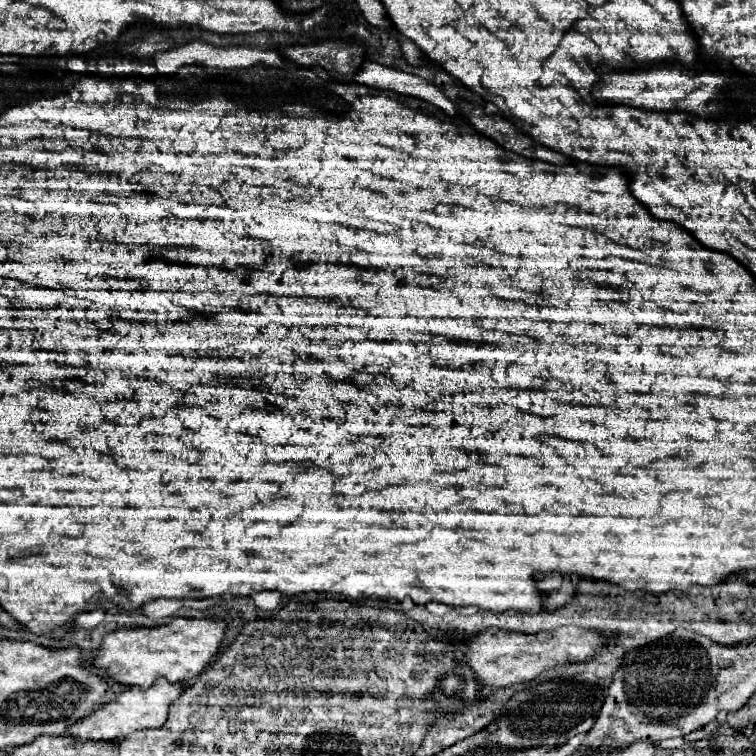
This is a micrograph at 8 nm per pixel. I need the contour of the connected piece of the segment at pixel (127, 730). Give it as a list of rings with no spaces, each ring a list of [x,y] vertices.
[[[159,678],[157,684],[149,686],[147,690],[139,688],[139,686],[131,686],[129,690],[125,690],[123,694],[119,694],[115,700],[111,700],[109,704],[105,704],[103,708],[99,708],[97,712],[85,716],[85,720],[79,720],[77,724],[73,724],[67,734],[79,738],[79,740],[123,740],[125,736],[137,732],[137,730],[145,730],[145,728],[159,728],[161,724],[165,724],[167,720],[167,710],[169,704],[175,702],[183,692],[181,684],[173,684],[167,678]]]

